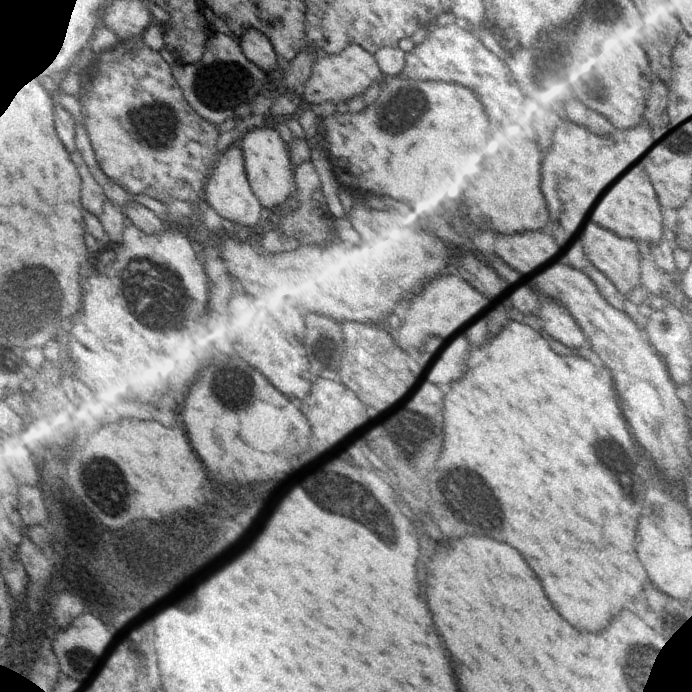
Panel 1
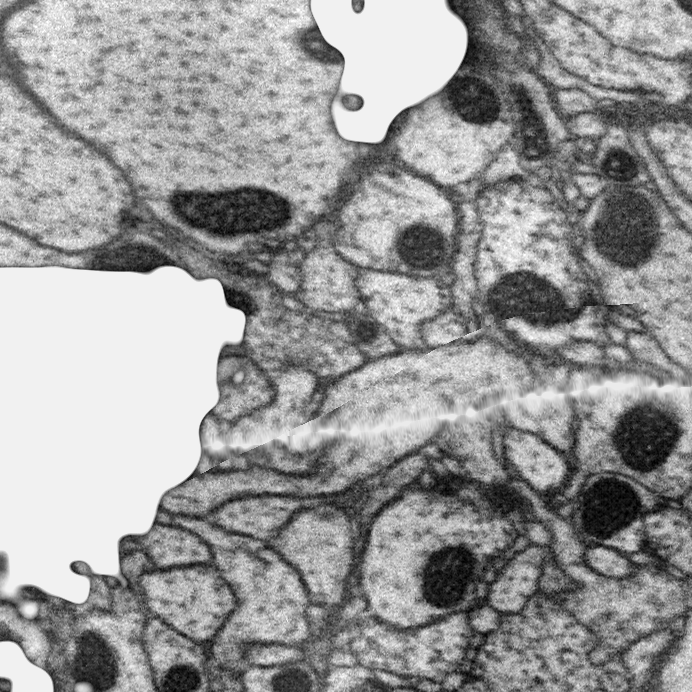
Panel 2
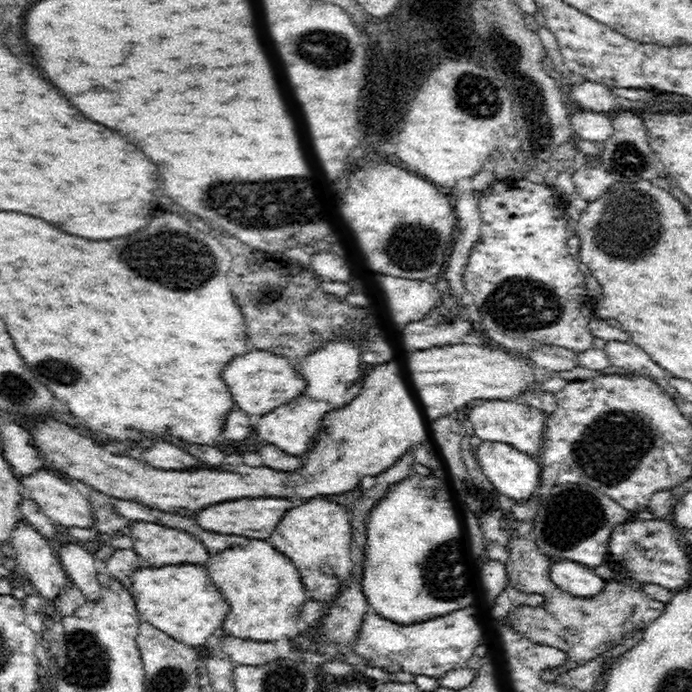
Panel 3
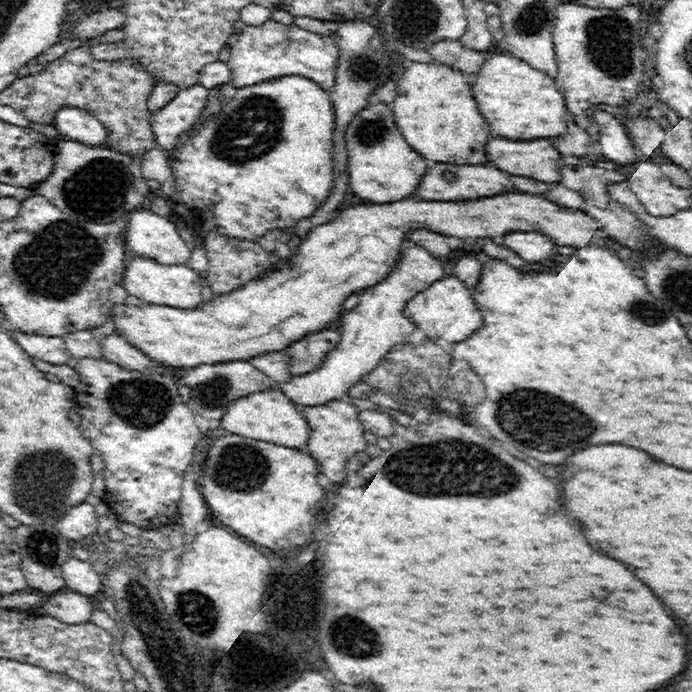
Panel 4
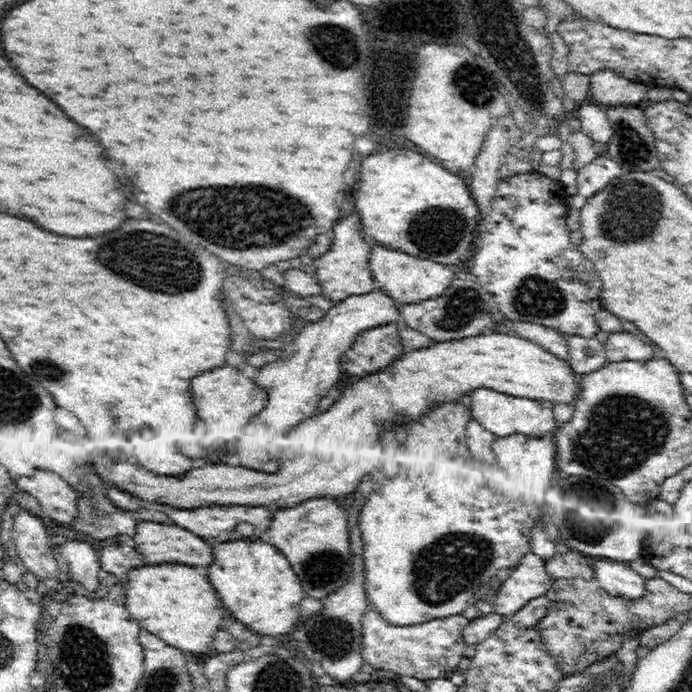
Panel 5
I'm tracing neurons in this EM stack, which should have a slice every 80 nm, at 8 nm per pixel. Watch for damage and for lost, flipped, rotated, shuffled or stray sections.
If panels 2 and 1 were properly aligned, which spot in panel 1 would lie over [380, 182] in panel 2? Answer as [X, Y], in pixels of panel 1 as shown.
[234, 474]

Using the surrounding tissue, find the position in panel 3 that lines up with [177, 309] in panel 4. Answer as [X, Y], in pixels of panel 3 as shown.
[491, 397]

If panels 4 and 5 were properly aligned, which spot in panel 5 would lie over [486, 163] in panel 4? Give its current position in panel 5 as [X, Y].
[208, 542]

